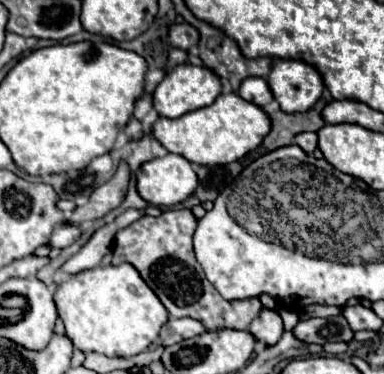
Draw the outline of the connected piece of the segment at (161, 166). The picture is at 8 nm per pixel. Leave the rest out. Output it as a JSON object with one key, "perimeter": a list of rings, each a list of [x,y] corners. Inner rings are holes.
{"perimeter":[[[175,153],[149,161],[137,173],[139,195],[157,207],[171,207],[183,203],[197,189],[197,173],[191,163]]]}

